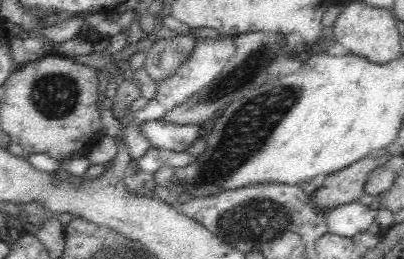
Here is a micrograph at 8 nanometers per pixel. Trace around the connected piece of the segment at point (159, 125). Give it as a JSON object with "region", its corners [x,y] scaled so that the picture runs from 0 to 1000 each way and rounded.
{"region":[[[403,459],[349,471],[347,502],[379,571],[418,583],[460,583],[478,544],[502,525],[502,490],[493,479],[443,483]]]}

